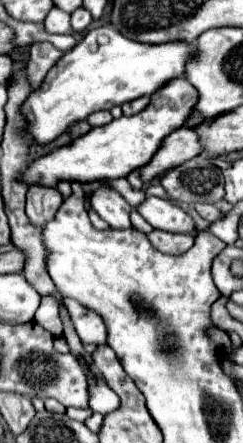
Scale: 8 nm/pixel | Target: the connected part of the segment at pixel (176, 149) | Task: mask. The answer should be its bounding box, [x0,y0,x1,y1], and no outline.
[138,127,202,183]

